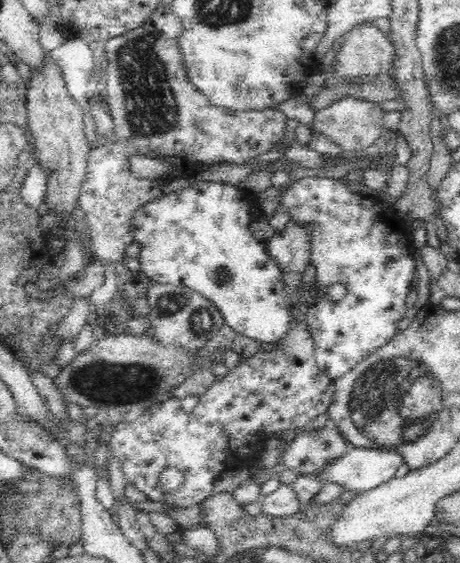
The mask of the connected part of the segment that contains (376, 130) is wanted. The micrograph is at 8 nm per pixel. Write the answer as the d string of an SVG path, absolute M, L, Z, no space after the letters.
M344 97L332 103L329 109L316 110L312 121L313 129L323 134L344 150L364 151L374 145L386 130L379 103L364 101L355 97Z

